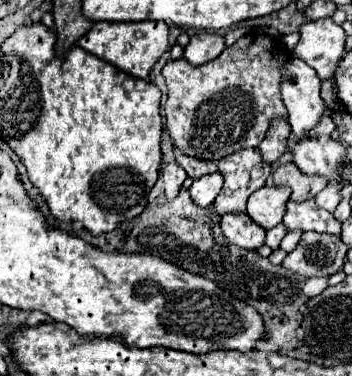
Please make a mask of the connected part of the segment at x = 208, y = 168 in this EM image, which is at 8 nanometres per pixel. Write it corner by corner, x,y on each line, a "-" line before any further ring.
178,154
176,156
176,162
186,170
186,174
190,178
202,178
204,174
212,174
216,172
216,164
214,162
208,162
208,160
198,160
198,158
190,158
190,156
184,156
184,154

